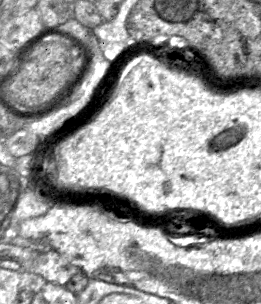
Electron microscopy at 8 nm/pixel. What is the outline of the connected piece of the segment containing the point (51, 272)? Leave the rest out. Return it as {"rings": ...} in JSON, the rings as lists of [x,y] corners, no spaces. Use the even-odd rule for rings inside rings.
{"rings":[[[58,252],[38,253],[31,268],[23,269],[42,276],[46,281],[65,286],[75,275],[82,274],[80,268],[69,263]]]}

